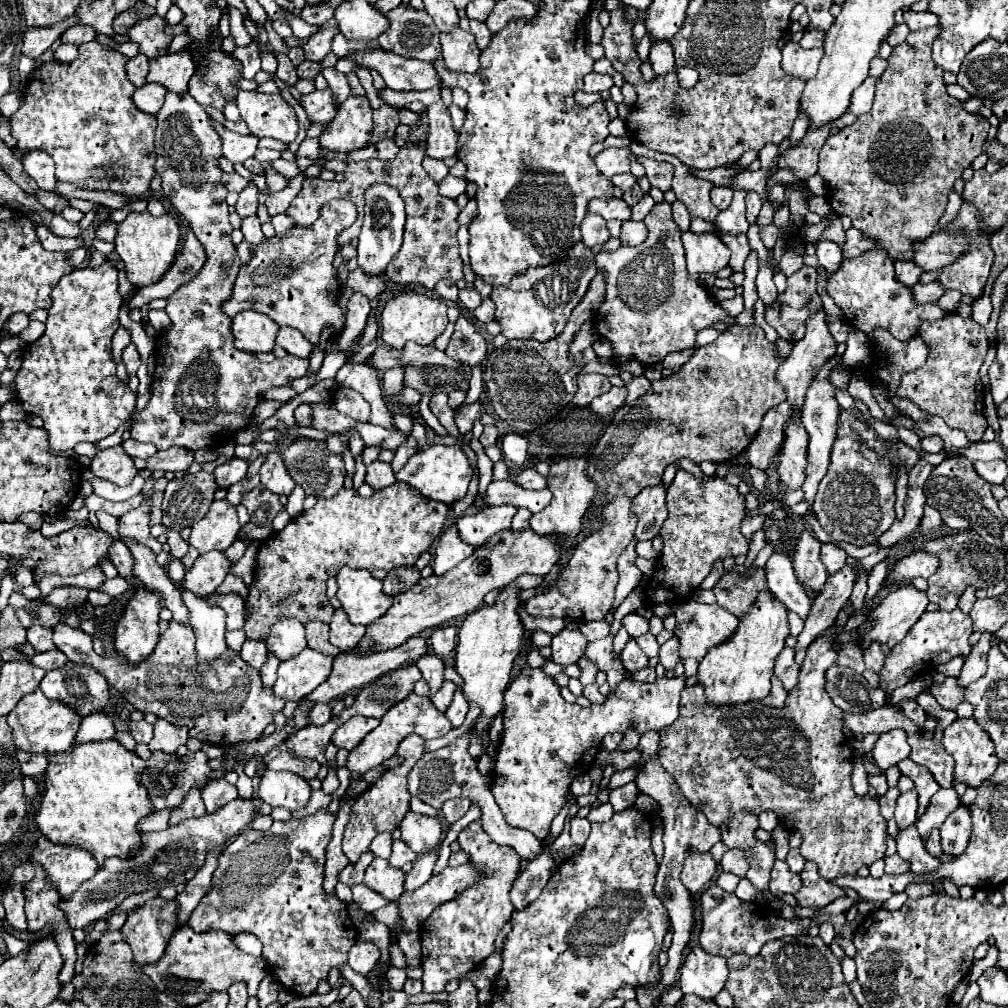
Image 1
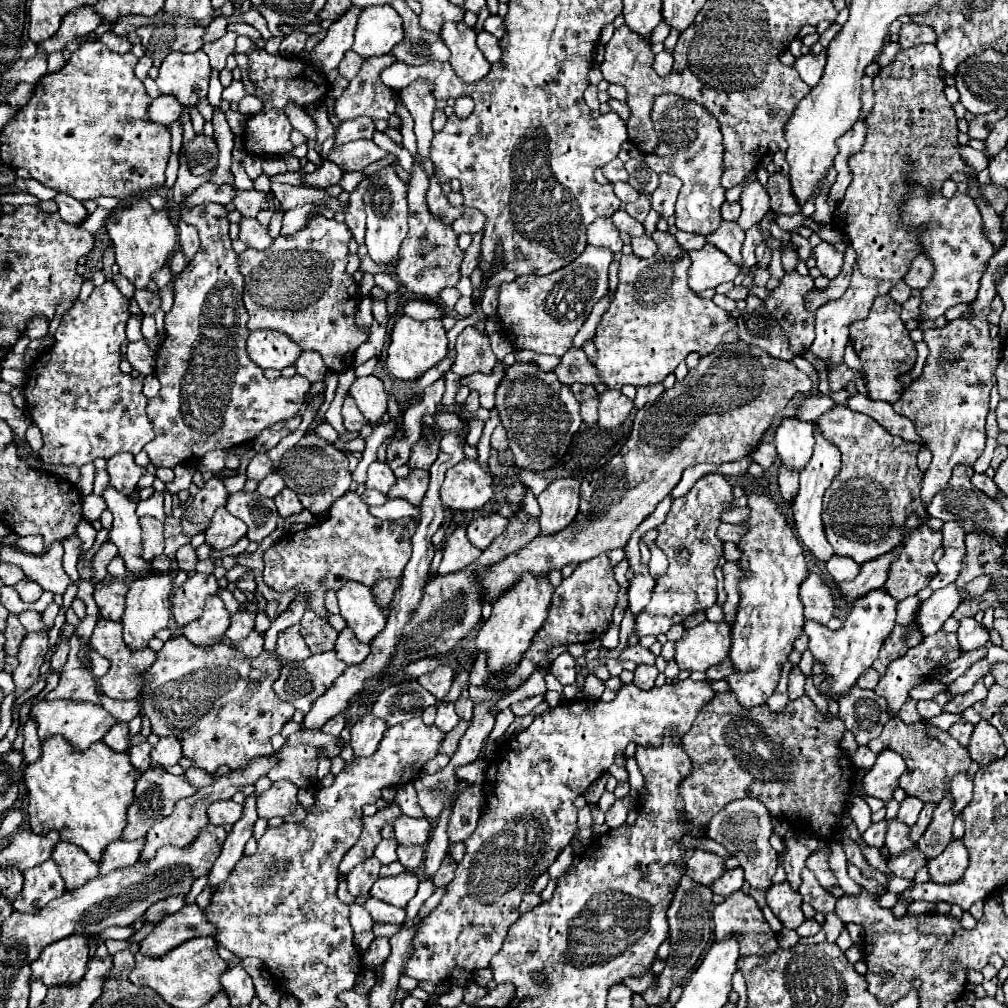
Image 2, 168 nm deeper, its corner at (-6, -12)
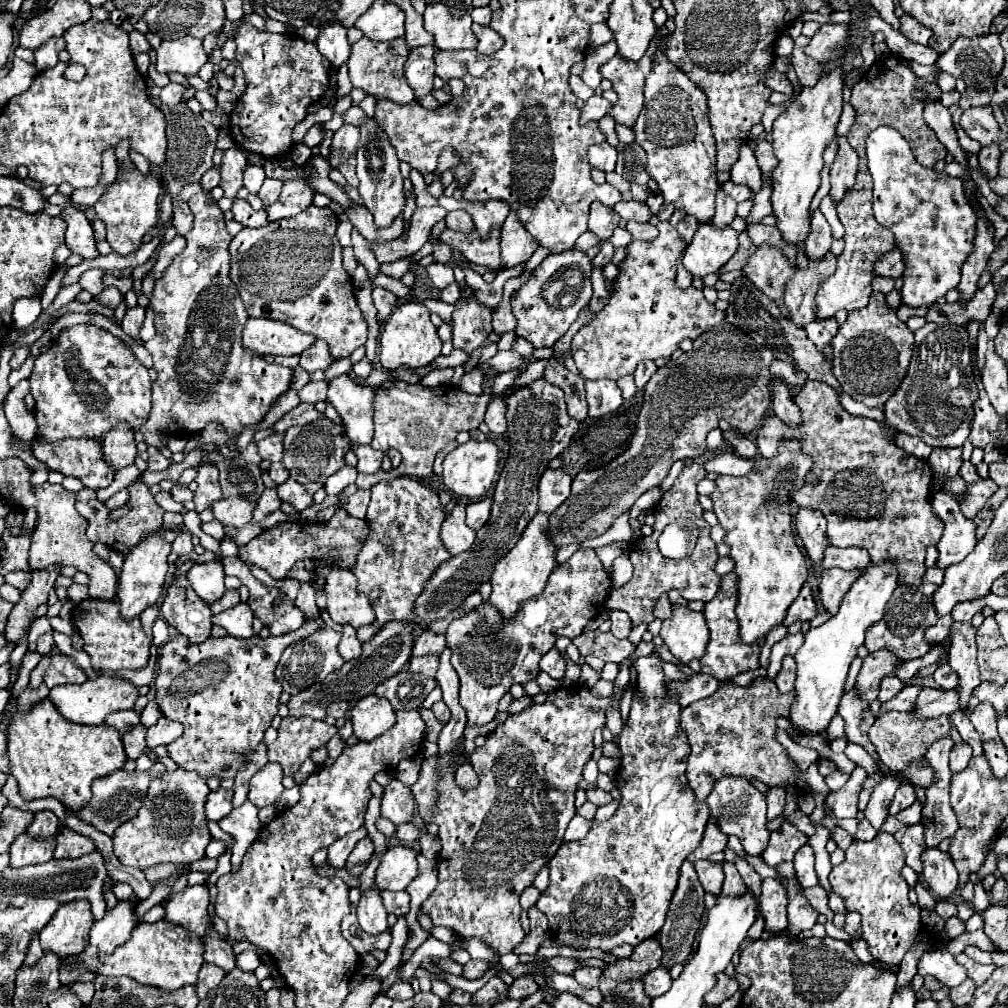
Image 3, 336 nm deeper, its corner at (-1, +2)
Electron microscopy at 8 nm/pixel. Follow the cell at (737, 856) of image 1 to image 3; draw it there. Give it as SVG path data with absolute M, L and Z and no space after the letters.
M697 861L695 871L699 875L699 881L707 893L719 895L721 885L723 885L723 863L713 863L713 861Z

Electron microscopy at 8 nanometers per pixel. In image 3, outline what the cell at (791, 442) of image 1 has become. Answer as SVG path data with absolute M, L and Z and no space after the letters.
M773 379L773 413L789 427L803 425L801 409L793 401L793 395L789 393L787 385L779 379Z

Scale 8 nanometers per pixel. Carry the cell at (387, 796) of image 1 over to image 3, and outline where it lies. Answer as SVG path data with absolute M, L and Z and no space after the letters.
M361 827L361 829L353 831L353 833L349 833L347 837L343 837L341 841L335 841L335 843L329 847L329 857L327 857L329 863L331 863L333 867L339 867L339 869L341 869L341 867L345 865L349 853L353 851L355 843L361 841L361 839L365 839L365 837L367 837L367 829Z

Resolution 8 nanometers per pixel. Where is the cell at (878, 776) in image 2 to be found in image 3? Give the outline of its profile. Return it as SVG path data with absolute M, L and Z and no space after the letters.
M855 767L849 775L849 781L835 793L829 793L825 803L833 809L835 817L855 817L857 815L857 799L867 779L867 771L863 767Z

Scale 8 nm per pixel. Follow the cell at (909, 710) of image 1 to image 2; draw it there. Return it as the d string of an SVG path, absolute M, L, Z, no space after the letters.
M908 699L908 701L900 707L898 717L900 717L904 723L916 723L916 721L920 721L920 715L918 715L918 711L916 711L916 701L914 701L914 699Z

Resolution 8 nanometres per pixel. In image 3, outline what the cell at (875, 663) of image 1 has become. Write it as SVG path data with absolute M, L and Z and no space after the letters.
M921 583L921 585L899 585L891 599L887 601L885 607L885 615L881 621L877 621L875 625L869 627L867 639L865 639L865 647L869 649L869 653L887 647L889 651L897 653L897 657L901 657L903 661L915 659L915 657L923 657L931 645L927 645L923 633L929 625L937 623L937 615L933 609L933 593L935 593L935 585L929 583Z

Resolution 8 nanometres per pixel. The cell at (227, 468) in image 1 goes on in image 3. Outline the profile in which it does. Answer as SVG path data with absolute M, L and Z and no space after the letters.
M271 435L267 439L257 441L257 449L263 461L281 461L281 453L283 453L281 437L283 435Z

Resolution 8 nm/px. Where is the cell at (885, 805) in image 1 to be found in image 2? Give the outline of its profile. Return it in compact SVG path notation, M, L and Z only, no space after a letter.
M886 821L874 823L868 827L868 831L862 835L862 839L866 841L866 845L870 847L884 847L884 833L886 833Z

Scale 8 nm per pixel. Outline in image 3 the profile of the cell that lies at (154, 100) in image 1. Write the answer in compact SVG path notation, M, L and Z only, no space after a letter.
M169 83L167 87L161 89L161 95L159 95L159 103L161 103L161 107L175 107L175 105L181 101L183 93L185 93L185 89L183 89L181 85L177 85L177 83Z

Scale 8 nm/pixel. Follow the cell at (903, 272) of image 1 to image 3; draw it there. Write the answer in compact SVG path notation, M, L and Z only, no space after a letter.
M875 277L873 281L873 291L881 291L881 293L891 293L895 289L895 279L893 277Z

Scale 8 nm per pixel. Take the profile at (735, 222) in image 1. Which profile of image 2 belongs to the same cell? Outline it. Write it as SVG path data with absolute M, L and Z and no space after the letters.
M750 181L744 185L740 195L740 205L742 205L742 215L738 219L738 225L744 231L760 223L760 219L770 211L770 197L766 189L760 185L760 181Z

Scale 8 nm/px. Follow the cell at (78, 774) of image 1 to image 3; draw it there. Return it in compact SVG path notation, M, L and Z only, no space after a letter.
M49 699L35 705L29 713L17 711L13 715L7 731L7 757L25 801L55 797L71 813L81 811L89 803L95 779L119 771L127 761L121 735L115 729L107 725L87 727L63 721Z

